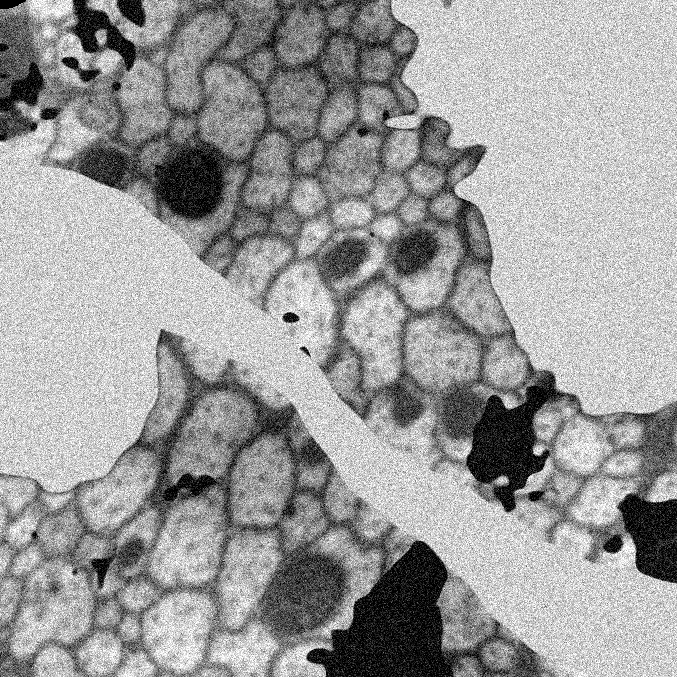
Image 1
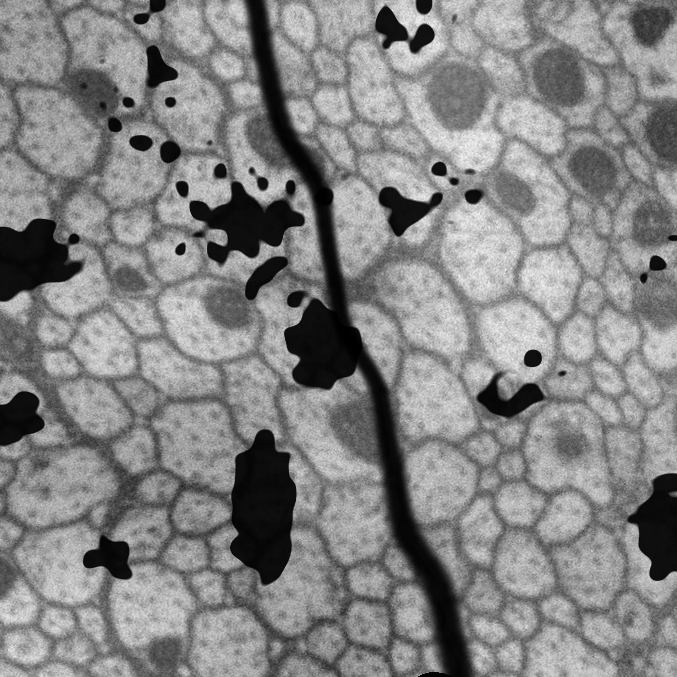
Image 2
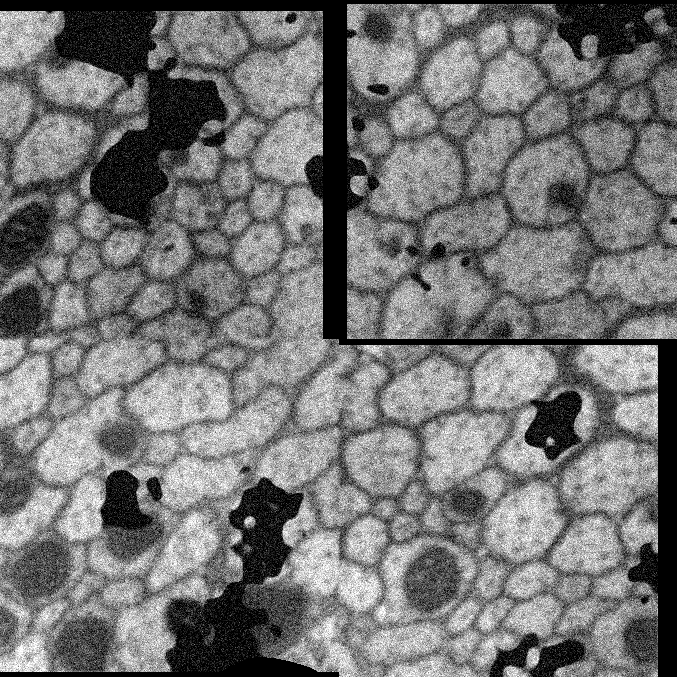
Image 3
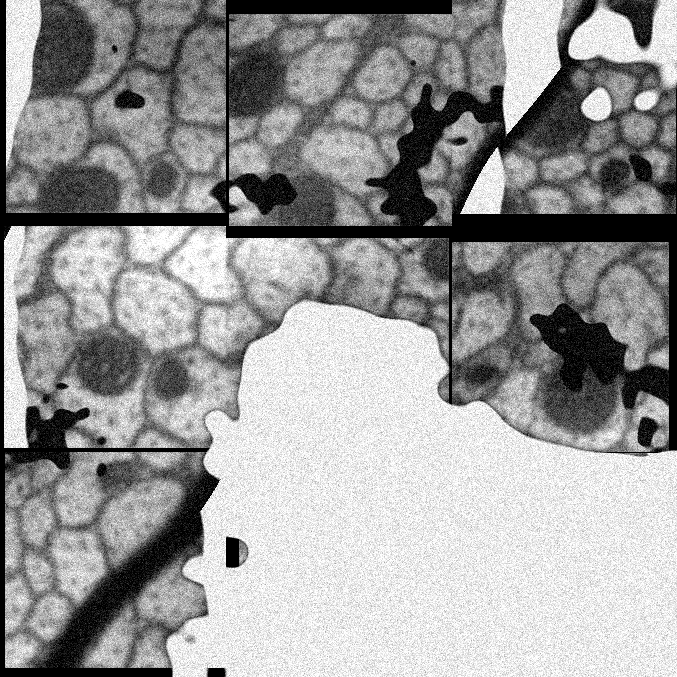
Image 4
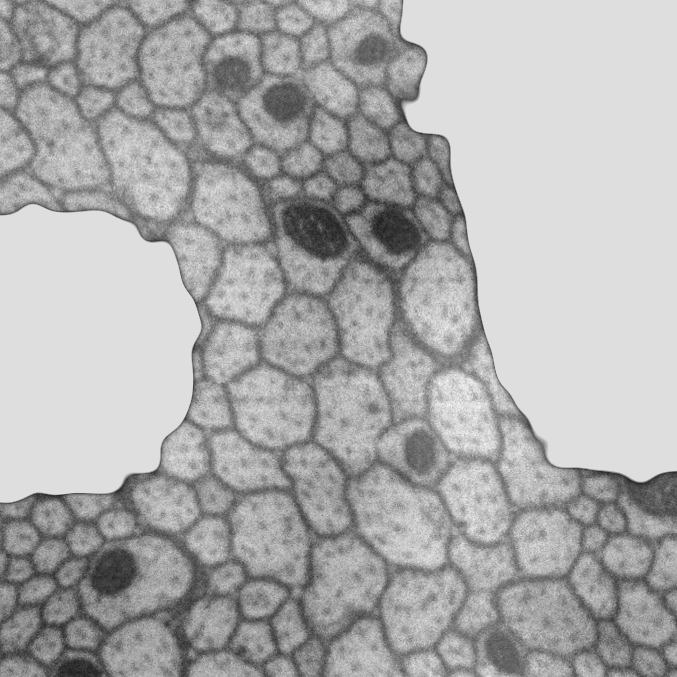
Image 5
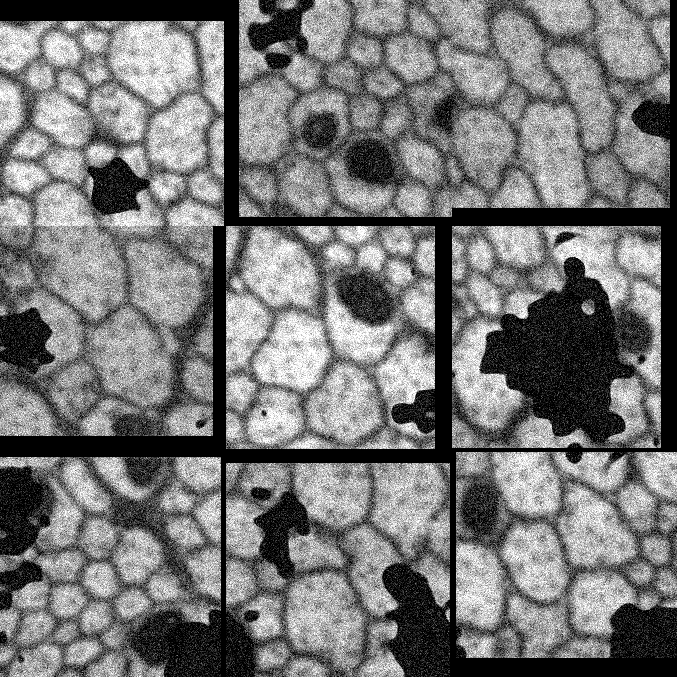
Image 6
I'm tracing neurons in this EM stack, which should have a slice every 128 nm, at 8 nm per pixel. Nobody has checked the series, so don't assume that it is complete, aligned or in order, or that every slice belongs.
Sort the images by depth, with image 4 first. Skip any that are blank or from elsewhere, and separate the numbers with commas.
4, 1, 2, 3, 5, 6

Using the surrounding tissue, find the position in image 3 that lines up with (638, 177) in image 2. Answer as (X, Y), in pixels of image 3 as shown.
(43, 605)

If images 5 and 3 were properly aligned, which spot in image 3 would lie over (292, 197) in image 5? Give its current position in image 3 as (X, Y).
(49, 223)

